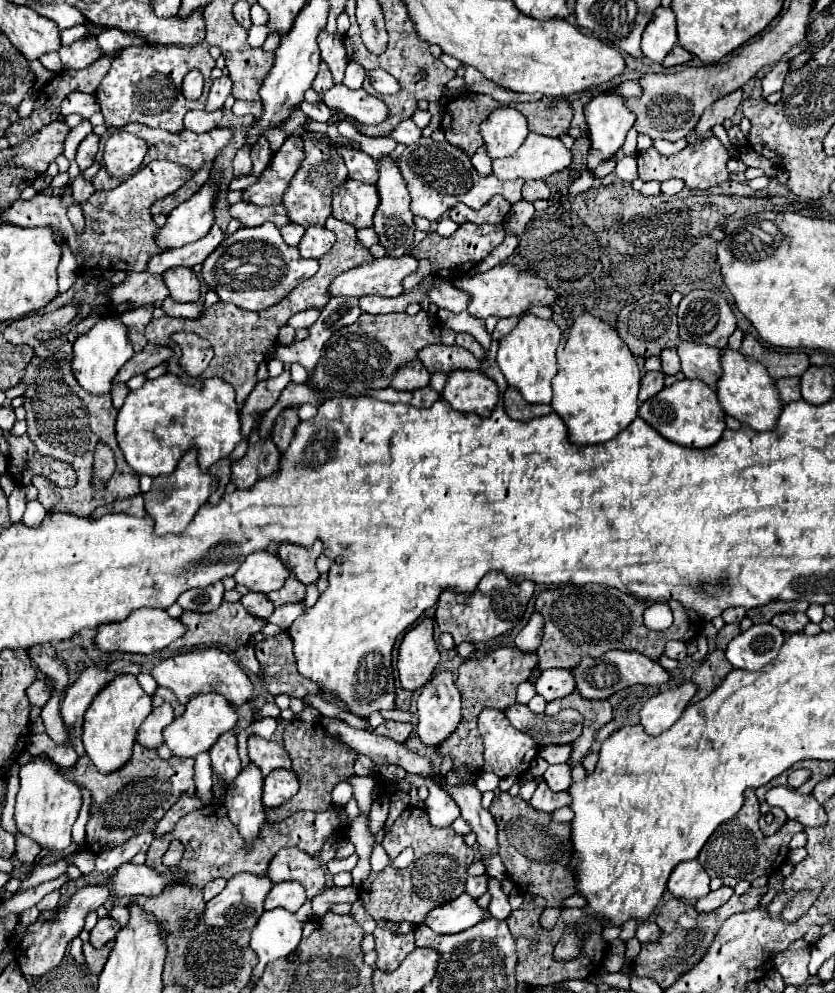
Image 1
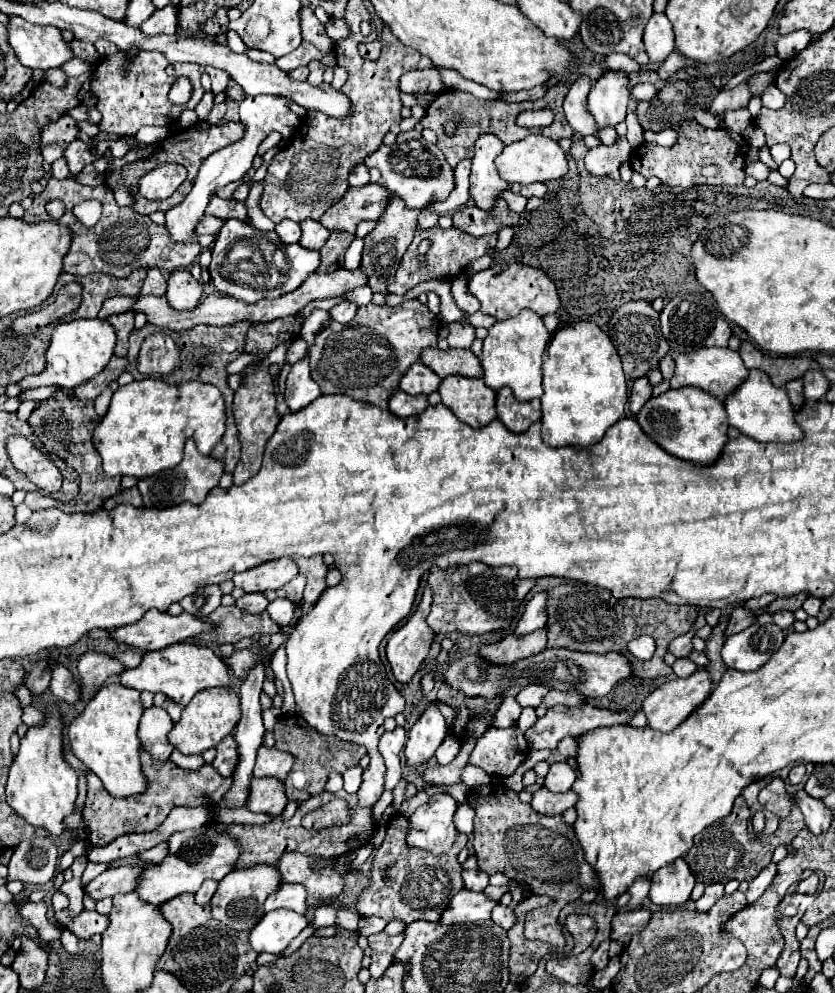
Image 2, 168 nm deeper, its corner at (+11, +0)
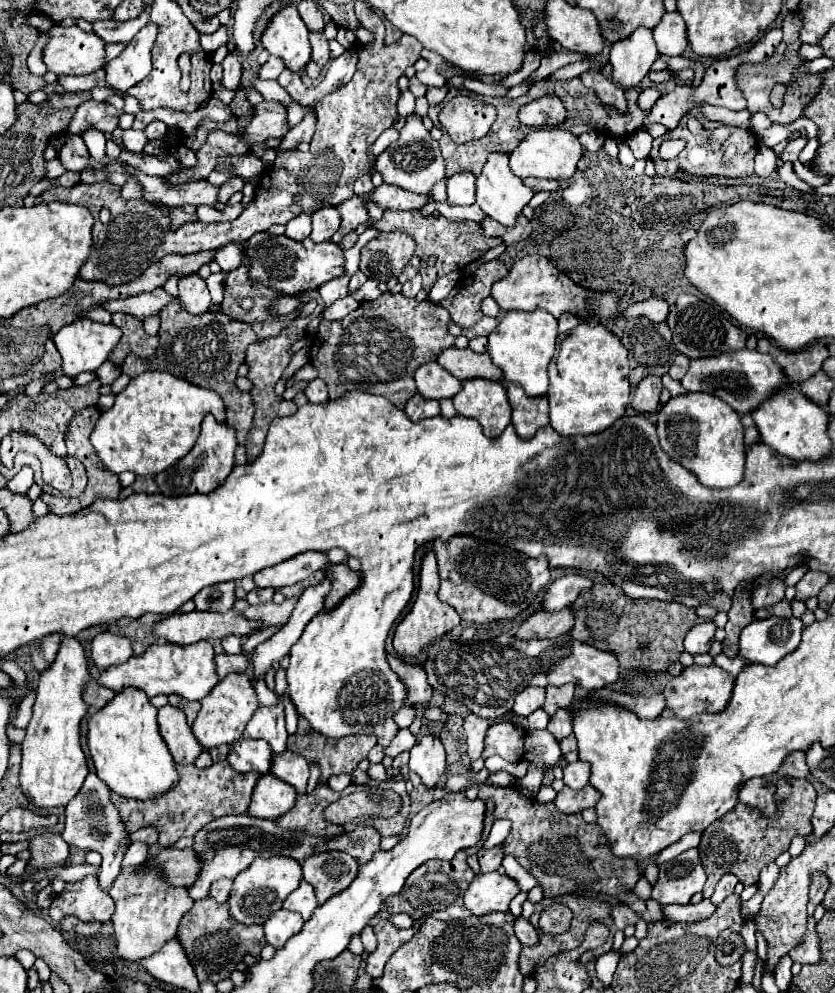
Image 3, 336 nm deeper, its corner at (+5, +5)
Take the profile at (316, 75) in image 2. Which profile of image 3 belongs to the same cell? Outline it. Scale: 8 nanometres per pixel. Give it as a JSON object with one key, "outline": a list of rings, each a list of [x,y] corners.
{"outline":[[[311,32],[309,40],[311,40],[311,46],[313,46],[311,60],[315,60],[321,68],[325,68],[331,60],[331,50],[329,50],[329,42],[327,42],[325,34],[323,32]]]}

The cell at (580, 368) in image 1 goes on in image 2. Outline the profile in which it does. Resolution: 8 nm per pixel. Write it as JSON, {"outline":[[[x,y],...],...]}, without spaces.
{"outline":[[[573,321],[555,331],[543,361],[541,423],[549,447],[595,445],[625,415],[627,377],[609,335],[593,321]]]}

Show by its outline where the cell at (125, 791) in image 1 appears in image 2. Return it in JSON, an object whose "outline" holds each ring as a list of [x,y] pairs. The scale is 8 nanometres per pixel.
{"outline":[[[141,751],[141,767],[143,775],[147,779],[147,789],[145,793],[131,795],[131,797],[111,797],[101,781],[87,771],[87,781],[89,781],[89,795],[87,803],[83,809],[83,817],[87,823],[87,843],[91,847],[101,847],[111,843],[115,837],[121,837],[125,833],[147,833],[157,829],[169,815],[169,811],[177,805],[185,807],[197,807],[197,805],[213,805],[219,803],[221,797],[225,795],[225,789],[229,787],[229,779],[217,775],[213,765],[203,765],[201,771],[189,771],[181,769],[171,761],[157,761],[149,757],[149,753]]]}

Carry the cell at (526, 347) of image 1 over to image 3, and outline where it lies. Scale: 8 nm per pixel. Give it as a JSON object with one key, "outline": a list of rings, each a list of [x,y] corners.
{"outline":[[[533,310],[533,312],[505,312],[503,318],[499,318],[499,324],[489,334],[489,356],[495,366],[499,366],[505,374],[507,382],[521,384],[527,392],[527,396],[541,396],[547,392],[549,380],[547,380],[547,366],[555,354],[557,344],[557,320],[547,314],[545,310]]]}

